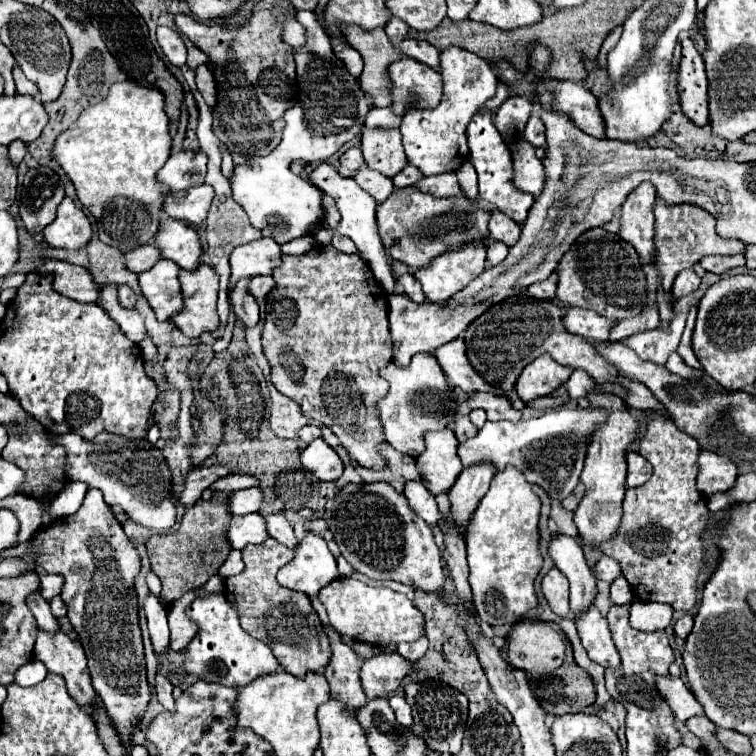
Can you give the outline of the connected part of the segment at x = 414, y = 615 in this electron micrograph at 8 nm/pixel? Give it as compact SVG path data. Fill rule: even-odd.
M336 578L318 596L328 612L330 626L352 640L386 646L390 642L412 642L424 634L424 614L412 600L390 588L372 588L354 578Z

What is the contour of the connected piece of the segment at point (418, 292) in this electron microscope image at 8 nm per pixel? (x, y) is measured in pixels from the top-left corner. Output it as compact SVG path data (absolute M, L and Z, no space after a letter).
M402 274L398 280L398 286L400 286L400 290L408 296L408 298L412 298L414 302L424 302L424 294L422 294L422 288L420 288L420 282L412 276L412 274Z

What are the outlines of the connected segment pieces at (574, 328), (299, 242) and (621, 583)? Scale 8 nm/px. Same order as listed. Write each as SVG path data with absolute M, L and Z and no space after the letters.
M564 306L562 322L568 332L578 334L586 340L596 340L596 342L608 342L610 330L616 324L616 320L602 318L600 314L578 308L578 306Z
M302 236L302 238L282 244L281 250L284 254L298 255L308 252L312 246L314 246L314 236Z
M618 576L618 578L612 582L612 586L610 586L610 598L612 598L614 604L620 604L620 606L632 602L634 592L632 592L632 588L628 586L628 580L626 580L624 576Z

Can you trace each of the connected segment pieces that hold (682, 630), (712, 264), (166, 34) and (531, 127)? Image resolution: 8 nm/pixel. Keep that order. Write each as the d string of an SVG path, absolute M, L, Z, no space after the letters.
M686 614L686 616L682 616L676 624L674 624L674 632L676 632L676 636L680 636L680 638L686 638L688 634L690 634L690 630L692 630L692 616L690 614Z
M734 254L734 256L704 256L700 260L700 266L706 272L712 272L712 274L724 274L730 268L744 266L744 256L742 254Z
M160 26L158 28L158 44L162 48L162 52L166 54L166 58L174 64L174 66L184 66L186 64L186 44L180 38L180 34L172 28Z
M532 116L526 124L526 132L524 132L526 140L532 144L532 146L546 146L546 136L544 136L544 122L538 118L538 116Z

